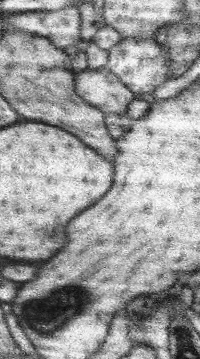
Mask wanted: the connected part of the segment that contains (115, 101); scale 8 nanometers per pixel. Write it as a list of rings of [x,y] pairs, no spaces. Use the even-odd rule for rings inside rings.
[[[108,67],[100,71],[86,69],[78,73],[76,85],[86,103],[102,109],[104,115],[126,115],[130,113],[130,105],[138,99],[138,95]]]

